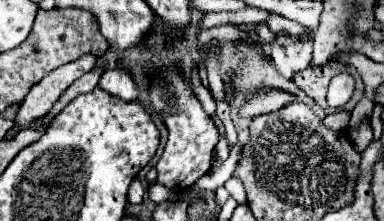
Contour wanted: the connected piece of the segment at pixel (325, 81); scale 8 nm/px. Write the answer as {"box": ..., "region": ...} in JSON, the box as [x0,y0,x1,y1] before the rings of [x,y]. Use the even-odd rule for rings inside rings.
{"box":[294,62,360,112],"region":[[[326,62],[324,66],[308,66],[306,70],[298,72],[294,82],[298,88],[302,88],[310,98],[316,100],[318,106],[322,106],[326,112],[332,112],[326,104],[326,90],[328,90],[328,84],[330,84],[330,78],[340,74],[340,72],[350,72],[352,76],[360,78],[360,74],[350,66],[350,64],[344,64],[344,62]]]}

